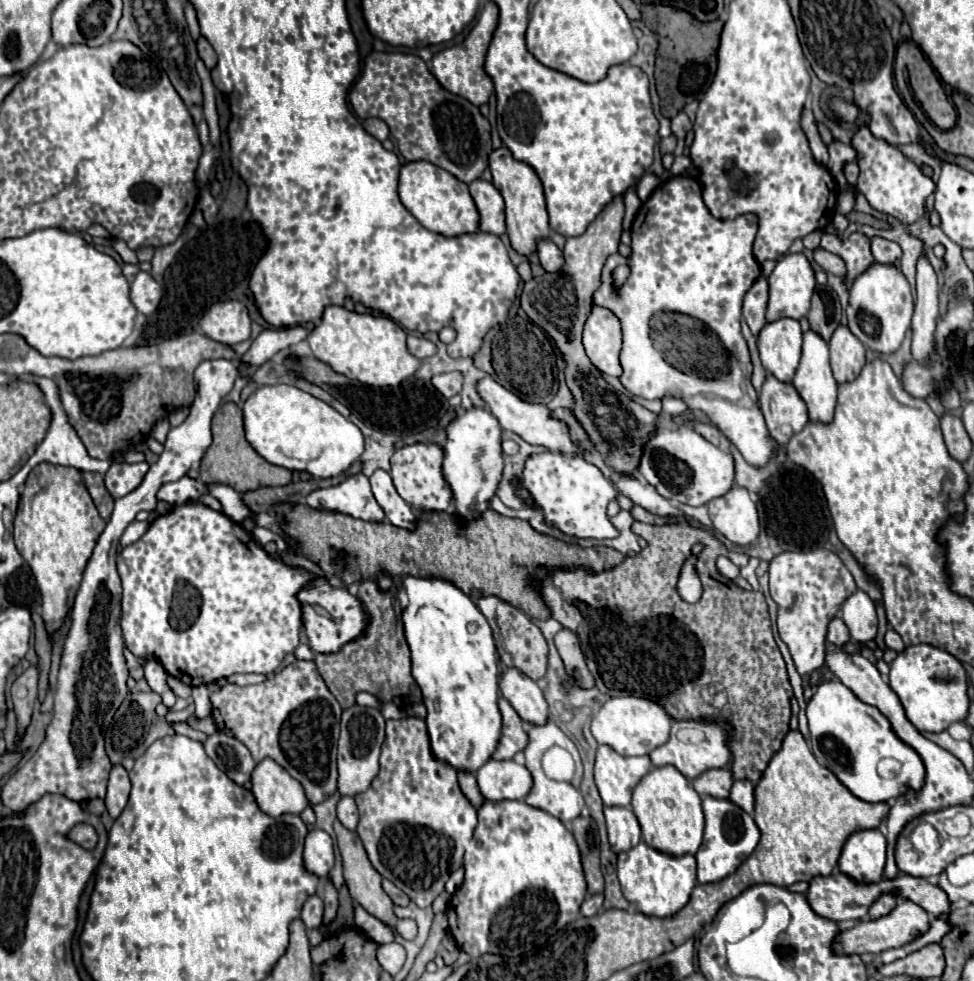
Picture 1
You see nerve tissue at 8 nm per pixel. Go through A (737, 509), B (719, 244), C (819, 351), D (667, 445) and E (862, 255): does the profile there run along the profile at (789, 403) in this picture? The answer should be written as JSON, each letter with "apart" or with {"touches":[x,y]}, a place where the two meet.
{"A":"apart","B":{"touches":[765,421]},"C":{"touches":[801,398]},"D":"apart","E":"apart"}

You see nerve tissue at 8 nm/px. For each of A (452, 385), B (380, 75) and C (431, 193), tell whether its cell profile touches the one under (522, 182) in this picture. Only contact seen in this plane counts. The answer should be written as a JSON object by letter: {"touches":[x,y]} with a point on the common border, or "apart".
{"A":"apart","B":{"touches":[488,158]},"C":"apart"}

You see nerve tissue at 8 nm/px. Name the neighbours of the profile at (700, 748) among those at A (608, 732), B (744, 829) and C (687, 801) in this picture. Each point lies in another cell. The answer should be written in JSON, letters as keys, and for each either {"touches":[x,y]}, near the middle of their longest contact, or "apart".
{"A":{"touches":[666,742]},"B":"apart","C":{"touches":[675,768]}}

